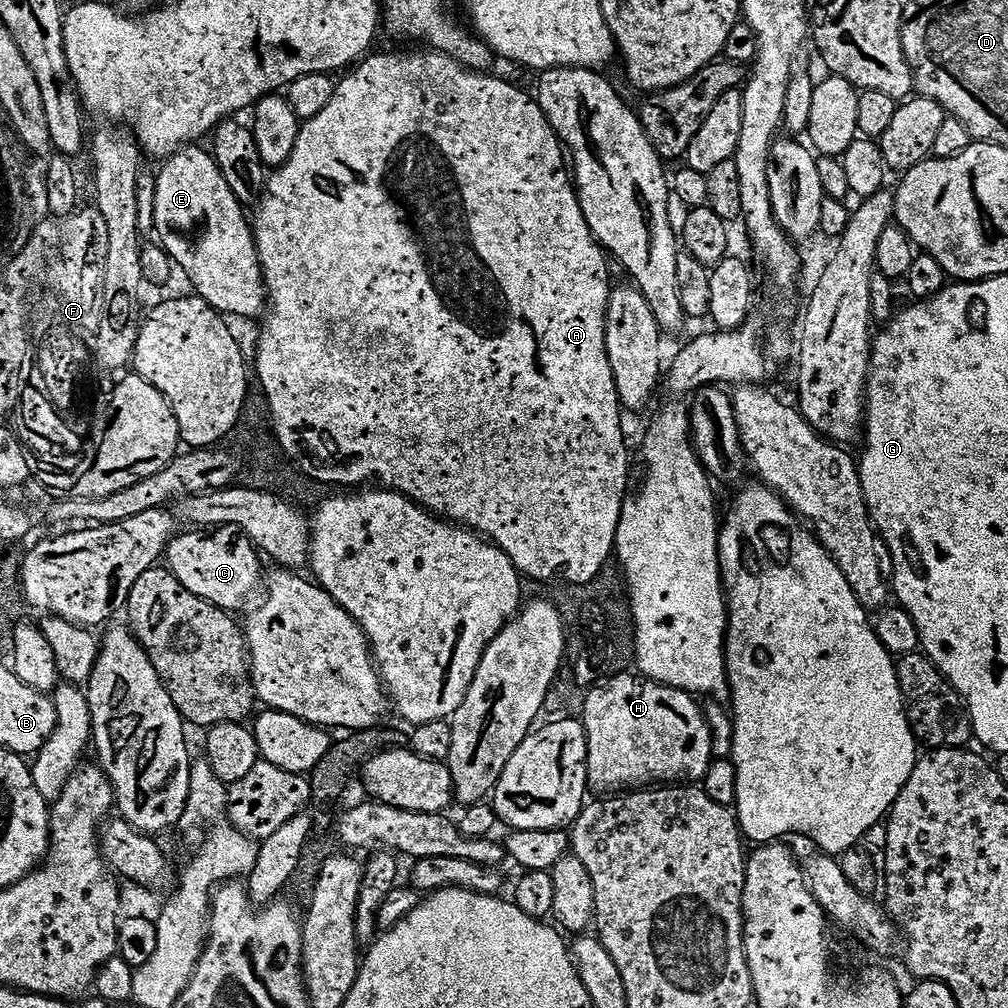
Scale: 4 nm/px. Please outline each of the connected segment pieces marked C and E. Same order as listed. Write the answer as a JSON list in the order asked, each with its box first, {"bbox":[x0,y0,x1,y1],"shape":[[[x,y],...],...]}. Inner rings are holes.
[{"bbox":[167,526,261,608],"shape":[[[220,526],[215,530],[200,530],[200,533],[192,532],[181,540],[174,540],[167,545],[168,556],[172,559],[170,571],[180,585],[184,587],[188,584],[185,592],[196,588],[196,593],[204,592],[201,600],[212,596],[212,601],[220,600],[221,608],[223,604],[236,604],[236,600],[247,601],[251,592],[259,586],[261,553],[255,544],[248,548],[252,540],[239,527]]]},{"bbox":[152,151,266,317],"shape":[[[200,151],[188,152],[188,156],[180,156],[168,172],[158,172],[155,179],[152,216],[156,219],[157,230],[165,232],[164,251],[179,267],[181,264],[188,271],[196,287],[193,289],[213,308],[240,316],[259,317],[259,312],[263,313],[266,308],[262,256],[254,239],[254,228],[244,217],[245,205],[230,190],[213,153],[208,151],[205,156],[200,156]],[[200,220],[204,220],[204,229],[199,236],[192,231],[199,226]]]}]

